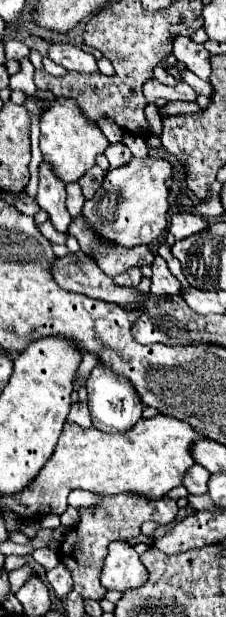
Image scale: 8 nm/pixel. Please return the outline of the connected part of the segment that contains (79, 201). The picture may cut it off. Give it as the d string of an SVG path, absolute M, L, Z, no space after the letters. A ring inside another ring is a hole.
M70 182L66 184L66 192L68 192L68 198L66 198L66 206L68 206L68 212L72 214L72 218L78 218L82 214L82 206L84 206L84 196L82 196L82 190L76 182Z

